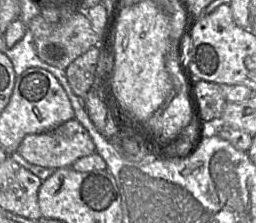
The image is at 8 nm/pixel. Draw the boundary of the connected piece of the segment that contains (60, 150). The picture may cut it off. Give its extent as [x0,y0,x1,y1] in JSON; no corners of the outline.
[16,118,95,169]

